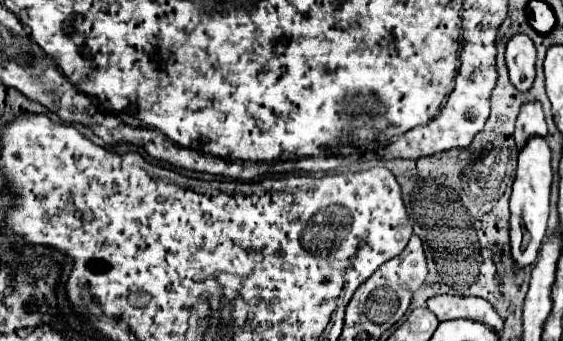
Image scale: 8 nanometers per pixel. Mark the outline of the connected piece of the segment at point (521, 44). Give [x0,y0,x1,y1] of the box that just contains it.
[506,34,536,92]

